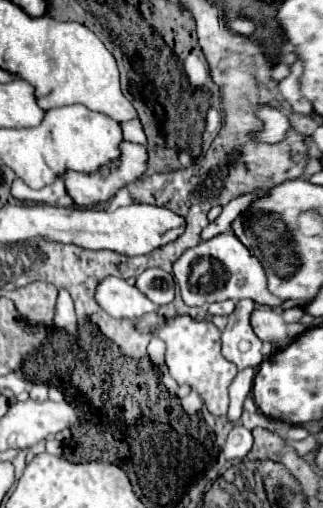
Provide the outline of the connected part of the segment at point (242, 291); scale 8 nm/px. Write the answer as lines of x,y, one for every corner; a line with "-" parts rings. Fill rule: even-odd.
232,232
218,234
186,250
186,254
182,254
178,262
174,262
174,278
178,280
184,304
192,308
200,308
204,304
222,302
222,300
238,302
242,298
250,298
256,304
266,304
274,308
282,304
282,300
270,294
264,268
256,258
256,254
248,246
244,246

